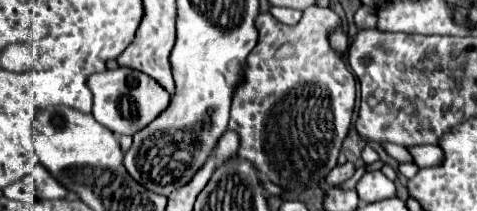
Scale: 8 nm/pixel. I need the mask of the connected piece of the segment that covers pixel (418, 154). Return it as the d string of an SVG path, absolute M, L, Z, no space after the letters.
M417 146L417 148L407 148L407 150L419 168L439 164L443 160L439 146Z

